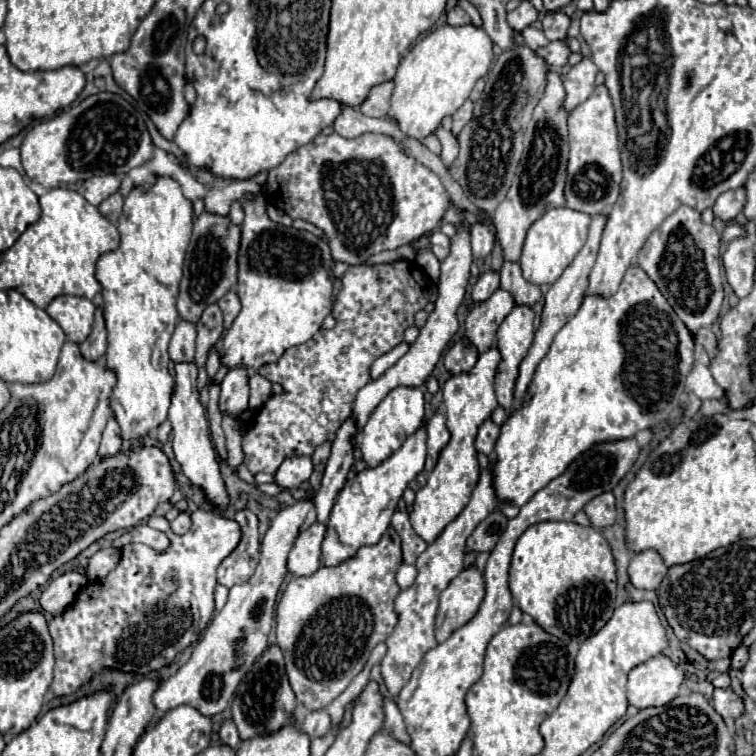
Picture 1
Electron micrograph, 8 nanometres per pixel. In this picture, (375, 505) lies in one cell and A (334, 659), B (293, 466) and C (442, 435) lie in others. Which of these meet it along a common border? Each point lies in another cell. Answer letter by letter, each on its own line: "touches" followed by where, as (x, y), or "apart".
A: touches (357, 551)
B: apart
C: touches (426, 448)

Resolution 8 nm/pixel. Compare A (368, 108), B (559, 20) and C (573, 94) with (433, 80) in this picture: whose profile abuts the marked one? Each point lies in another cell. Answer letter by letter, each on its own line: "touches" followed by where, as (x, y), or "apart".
A: touches (389, 98)
B: apart
C: apart

